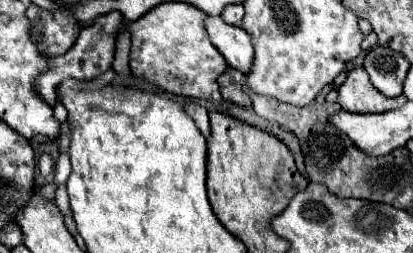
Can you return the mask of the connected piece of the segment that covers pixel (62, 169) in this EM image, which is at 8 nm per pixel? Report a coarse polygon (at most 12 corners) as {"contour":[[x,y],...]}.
{"contour":[[69,154],[55,162],[55,186],[65,184],[71,172]]}

